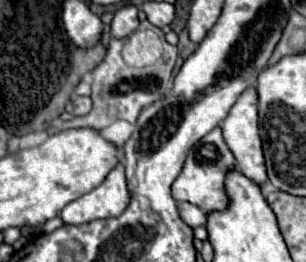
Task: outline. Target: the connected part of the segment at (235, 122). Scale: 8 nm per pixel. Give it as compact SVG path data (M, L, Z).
M245 89L241 97L235 101L231 107L229 115L221 121L223 137L225 143L229 145L231 153L237 159L237 169L257 185L267 183L267 169L265 169L265 157L261 149L261 137L259 137L259 123L257 123L257 91L255 89Z

